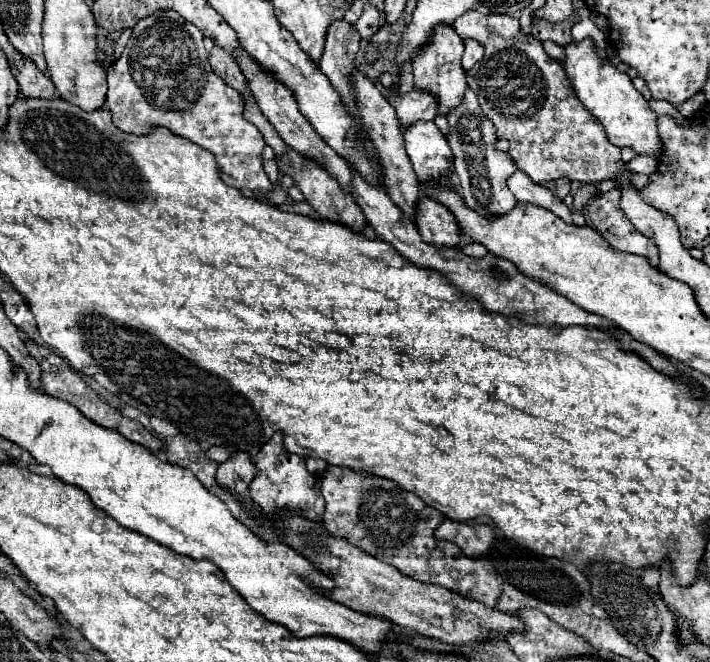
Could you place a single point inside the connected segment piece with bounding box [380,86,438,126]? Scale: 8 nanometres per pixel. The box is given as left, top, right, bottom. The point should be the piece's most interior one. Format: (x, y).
(415, 105)

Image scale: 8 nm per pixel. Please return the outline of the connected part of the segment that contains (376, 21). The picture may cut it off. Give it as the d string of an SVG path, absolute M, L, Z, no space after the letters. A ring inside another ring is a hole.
M366 2L362 16L358 18L358 22L354 26L356 26L356 30L360 32L360 36L364 40L372 38L378 32L378 28L380 28L380 12L376 10L376 6L370 4L370 2Z

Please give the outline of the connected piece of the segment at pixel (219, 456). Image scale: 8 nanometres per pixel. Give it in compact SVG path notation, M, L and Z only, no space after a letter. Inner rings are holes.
M212 446L205 452L205 454L211 460L217 463L222 463L230 457L231 452L221 446Z

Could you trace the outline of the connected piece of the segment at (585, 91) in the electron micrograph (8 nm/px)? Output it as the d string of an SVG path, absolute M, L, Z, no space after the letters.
M588 36L582 42L570 42L564 48L566 58L562 62L576 96L582 104L600 120L610 142L614 146L630 146L638 154L660 154L662 142L656 128L656 114L648 106L648 100L632 86L632 80L626 72L618 70L608 58L600 58L594 46L594 40Z

